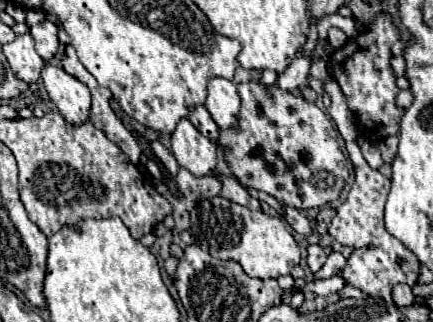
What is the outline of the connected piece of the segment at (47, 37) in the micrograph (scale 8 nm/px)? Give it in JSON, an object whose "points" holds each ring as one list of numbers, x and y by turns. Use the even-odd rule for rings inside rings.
{"points":[[45,19,43,23,31,27,31,37,35,39,37,53,39,53,45,61,53,59,53,55,57,53,57,45,59,45,59,39,57,39,57,27,55,27,51,21]]}

